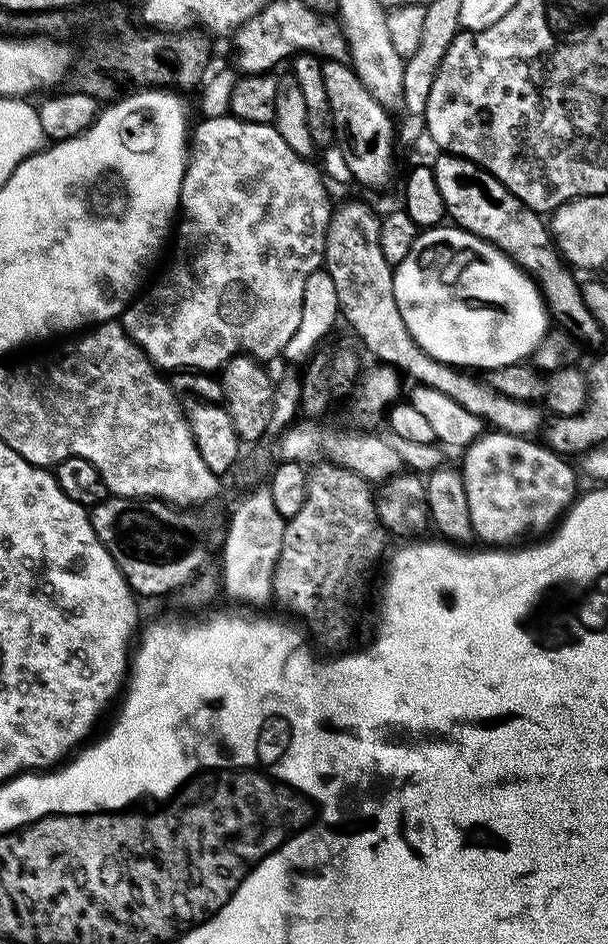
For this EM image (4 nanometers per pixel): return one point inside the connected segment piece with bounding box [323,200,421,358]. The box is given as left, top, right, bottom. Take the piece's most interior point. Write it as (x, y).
(363, 279)

